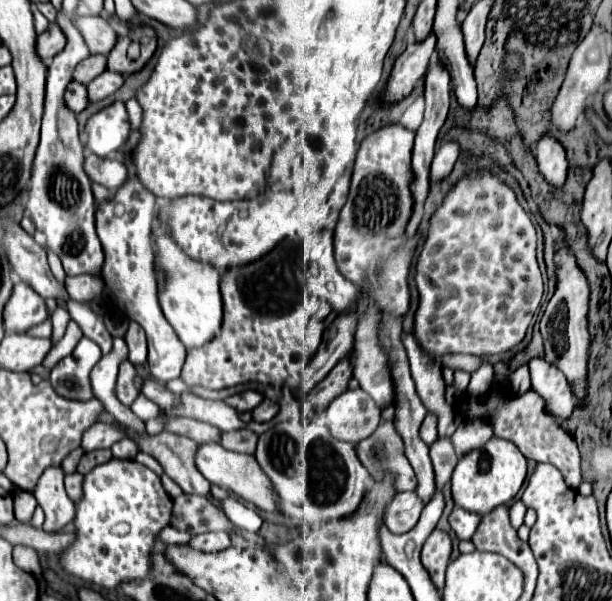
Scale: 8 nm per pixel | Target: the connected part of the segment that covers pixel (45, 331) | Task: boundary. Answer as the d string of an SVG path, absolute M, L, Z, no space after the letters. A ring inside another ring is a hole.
M46 319L44 323L40 323L36 327L30 327L26 331L26 335L32 335L32 337L50 337L52 335L52 323L50 323L50 319Z

